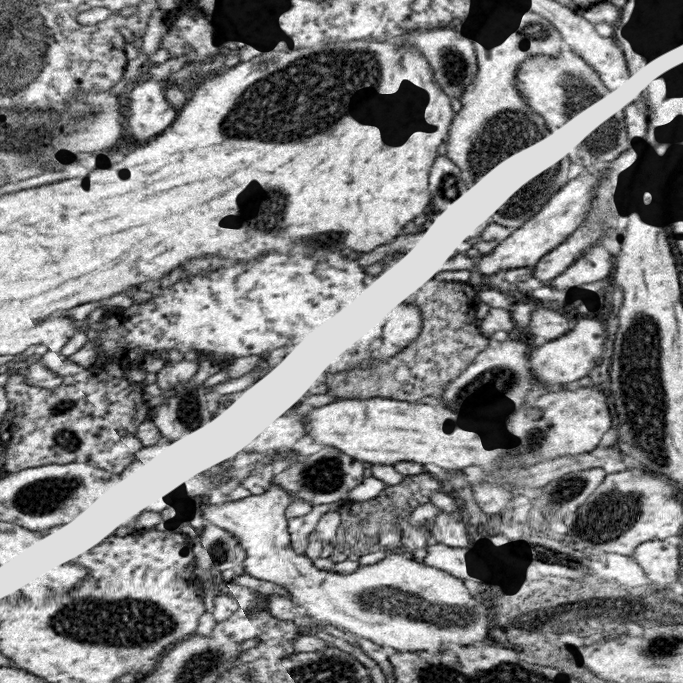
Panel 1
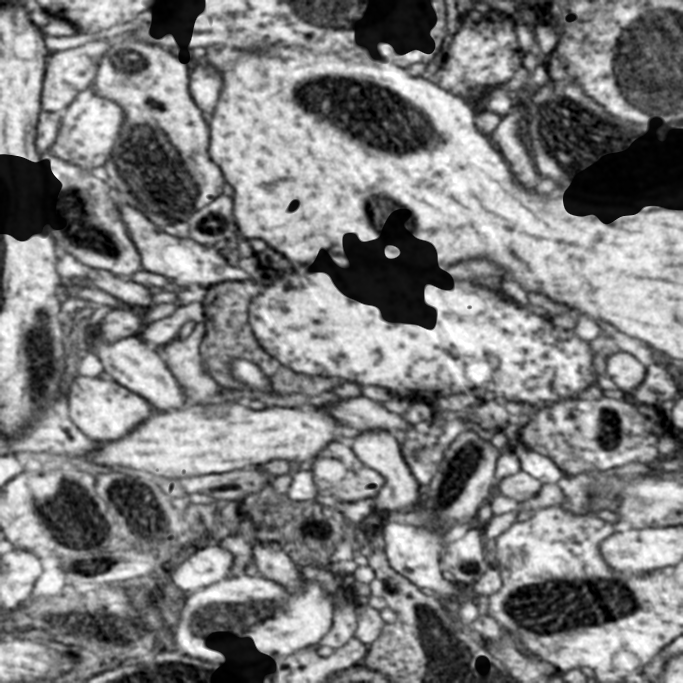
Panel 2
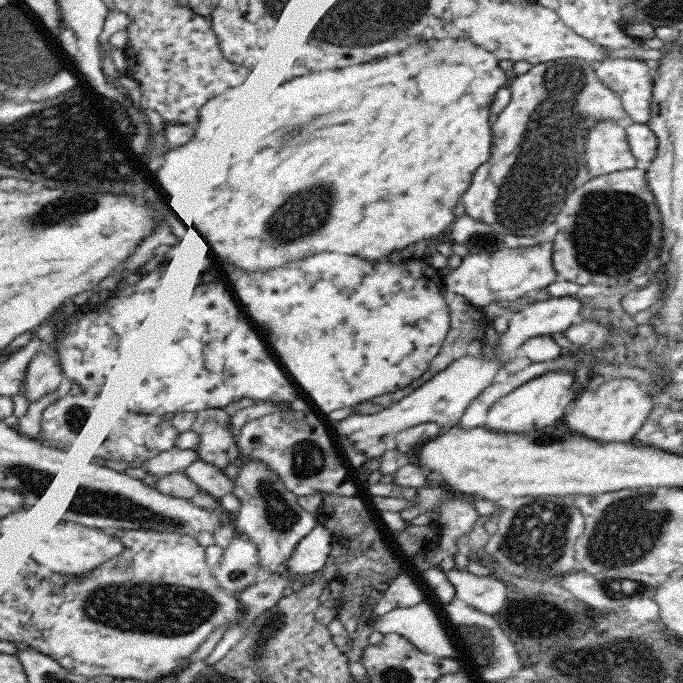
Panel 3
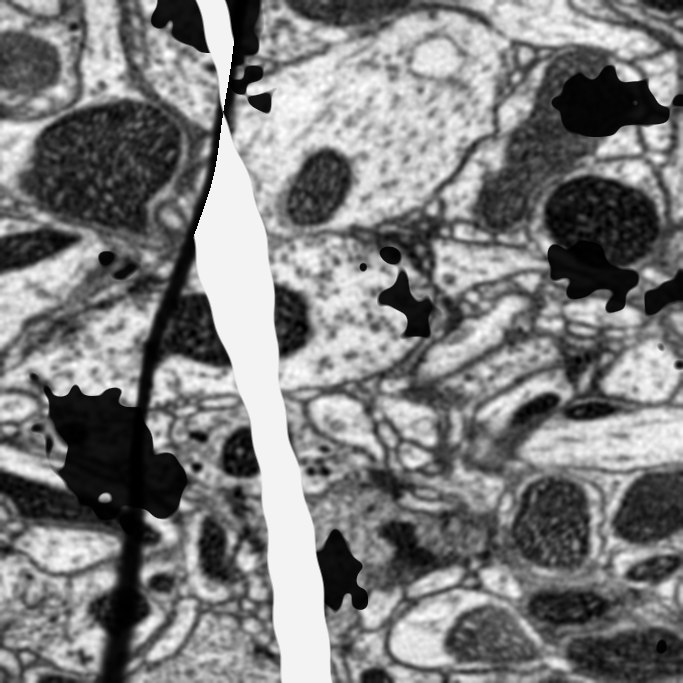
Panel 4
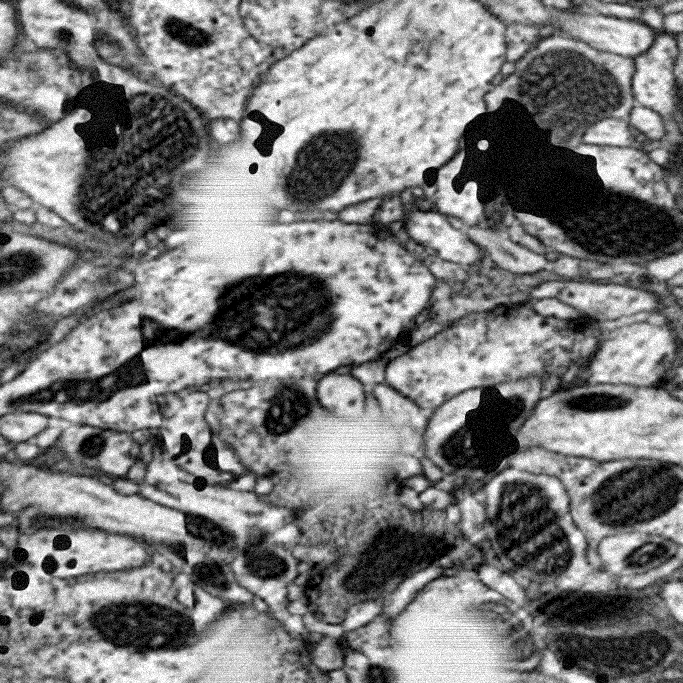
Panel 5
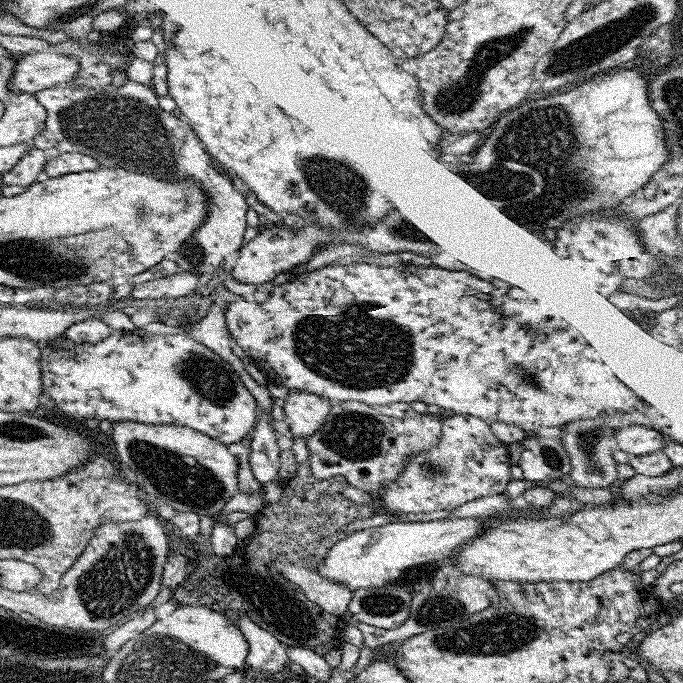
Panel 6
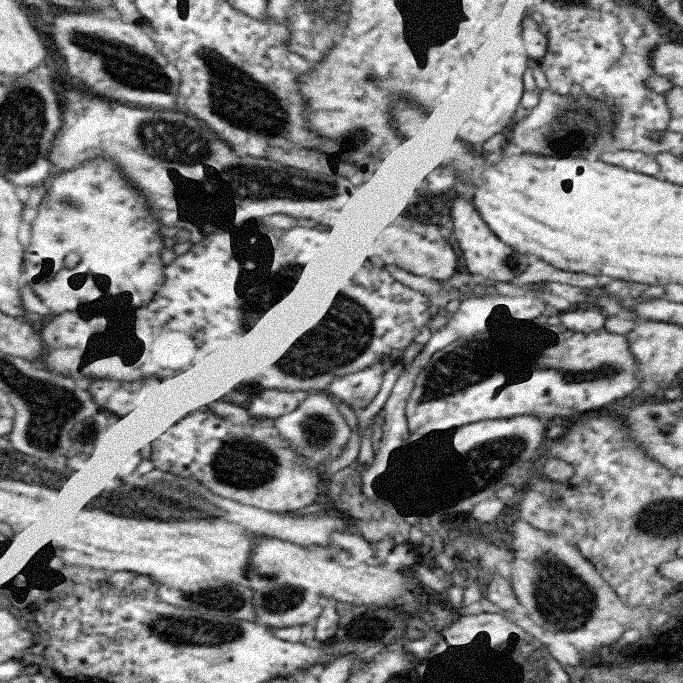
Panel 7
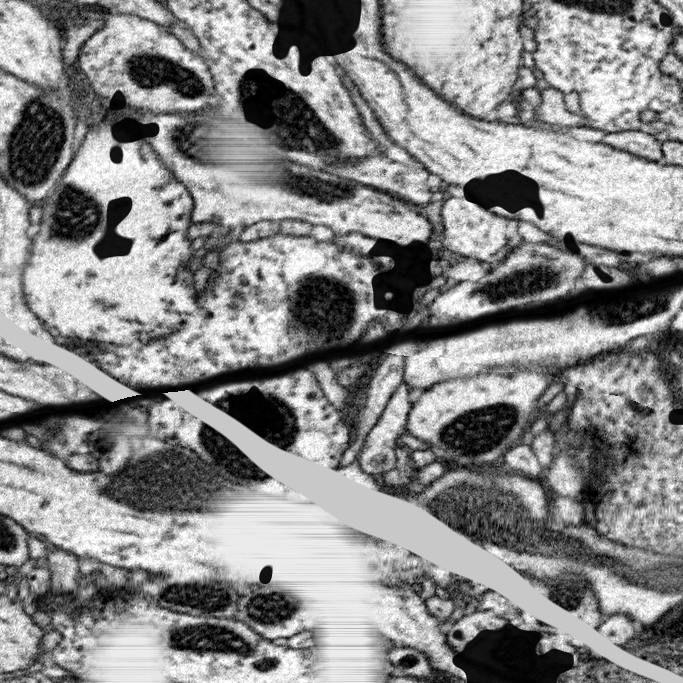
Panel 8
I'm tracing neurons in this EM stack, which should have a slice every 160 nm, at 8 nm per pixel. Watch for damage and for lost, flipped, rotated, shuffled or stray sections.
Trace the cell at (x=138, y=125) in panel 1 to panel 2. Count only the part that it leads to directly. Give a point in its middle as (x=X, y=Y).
(x=505, y=137)

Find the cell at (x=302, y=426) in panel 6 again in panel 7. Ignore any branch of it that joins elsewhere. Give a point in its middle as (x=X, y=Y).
(x=358, y=390)

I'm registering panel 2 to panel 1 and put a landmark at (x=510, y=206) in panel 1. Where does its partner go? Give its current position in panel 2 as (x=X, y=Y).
(x=172, y=206)

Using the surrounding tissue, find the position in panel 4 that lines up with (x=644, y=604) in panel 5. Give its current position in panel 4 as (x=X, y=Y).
(x=665, y=615)

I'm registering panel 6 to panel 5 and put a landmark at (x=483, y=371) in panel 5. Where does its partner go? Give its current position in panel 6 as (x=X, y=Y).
(x=167, y=403)

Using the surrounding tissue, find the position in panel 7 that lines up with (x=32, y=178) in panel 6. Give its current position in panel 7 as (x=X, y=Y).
(x=664, y=174)

